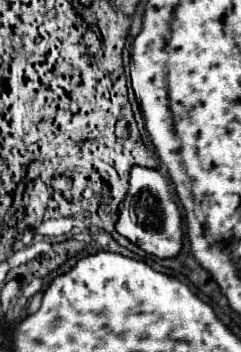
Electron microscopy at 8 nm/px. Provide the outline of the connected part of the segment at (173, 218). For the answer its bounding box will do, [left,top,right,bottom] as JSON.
[117,167,183,259]

